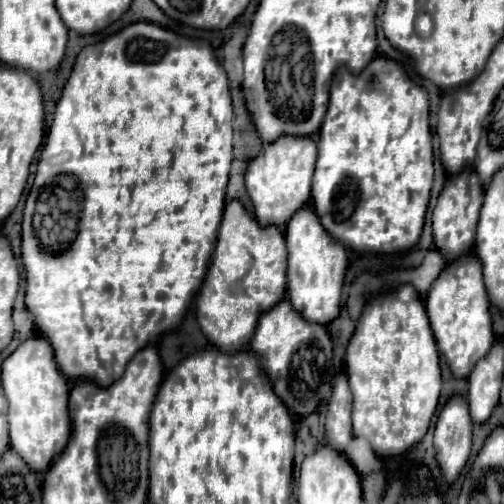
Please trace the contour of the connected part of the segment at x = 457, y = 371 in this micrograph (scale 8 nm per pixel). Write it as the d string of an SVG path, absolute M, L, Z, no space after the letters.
M468 255L460 257L460 261L446 263L440 277L432 283L424 305L438 341L438 351L444 355L454 377L468 377L474 365L490 351L494 343L490 301L482 281L480 261L474 255Z

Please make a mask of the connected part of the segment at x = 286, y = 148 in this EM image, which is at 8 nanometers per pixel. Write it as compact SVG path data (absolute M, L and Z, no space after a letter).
M278 137L272 145L262 147L260 155L250 159L246 169L246 189L254 205L254 215L260 225L278 225L284 227L288 219L310 199L310 183L316 163L316 143L310 137Z

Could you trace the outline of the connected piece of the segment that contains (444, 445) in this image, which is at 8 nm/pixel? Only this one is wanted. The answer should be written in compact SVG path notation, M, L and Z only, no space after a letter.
M452 395L436 419L434 449L446 481L454 481L470 457L472 447L472 417L468 401L462 395Z

